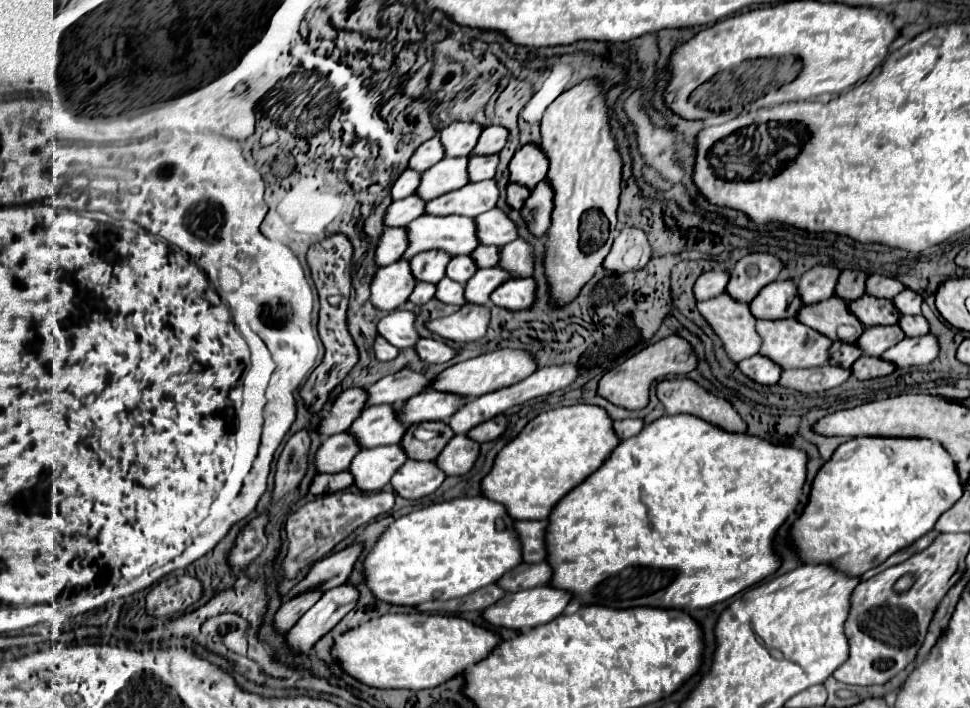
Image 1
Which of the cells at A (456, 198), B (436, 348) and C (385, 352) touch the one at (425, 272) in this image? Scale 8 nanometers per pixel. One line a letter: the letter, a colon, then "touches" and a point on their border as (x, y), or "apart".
A: apart
B: apart
C: apart

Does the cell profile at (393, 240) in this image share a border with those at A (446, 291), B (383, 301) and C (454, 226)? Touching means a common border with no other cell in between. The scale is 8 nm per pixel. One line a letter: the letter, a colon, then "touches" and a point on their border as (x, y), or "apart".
A: apart
B: touches (390, 263)
C: touches (407, 242)

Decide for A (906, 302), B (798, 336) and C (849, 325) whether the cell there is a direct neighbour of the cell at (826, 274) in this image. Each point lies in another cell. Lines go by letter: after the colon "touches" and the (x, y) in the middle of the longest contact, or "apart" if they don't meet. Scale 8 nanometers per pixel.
A: apart
B: apart
C: touches (819, 301)

